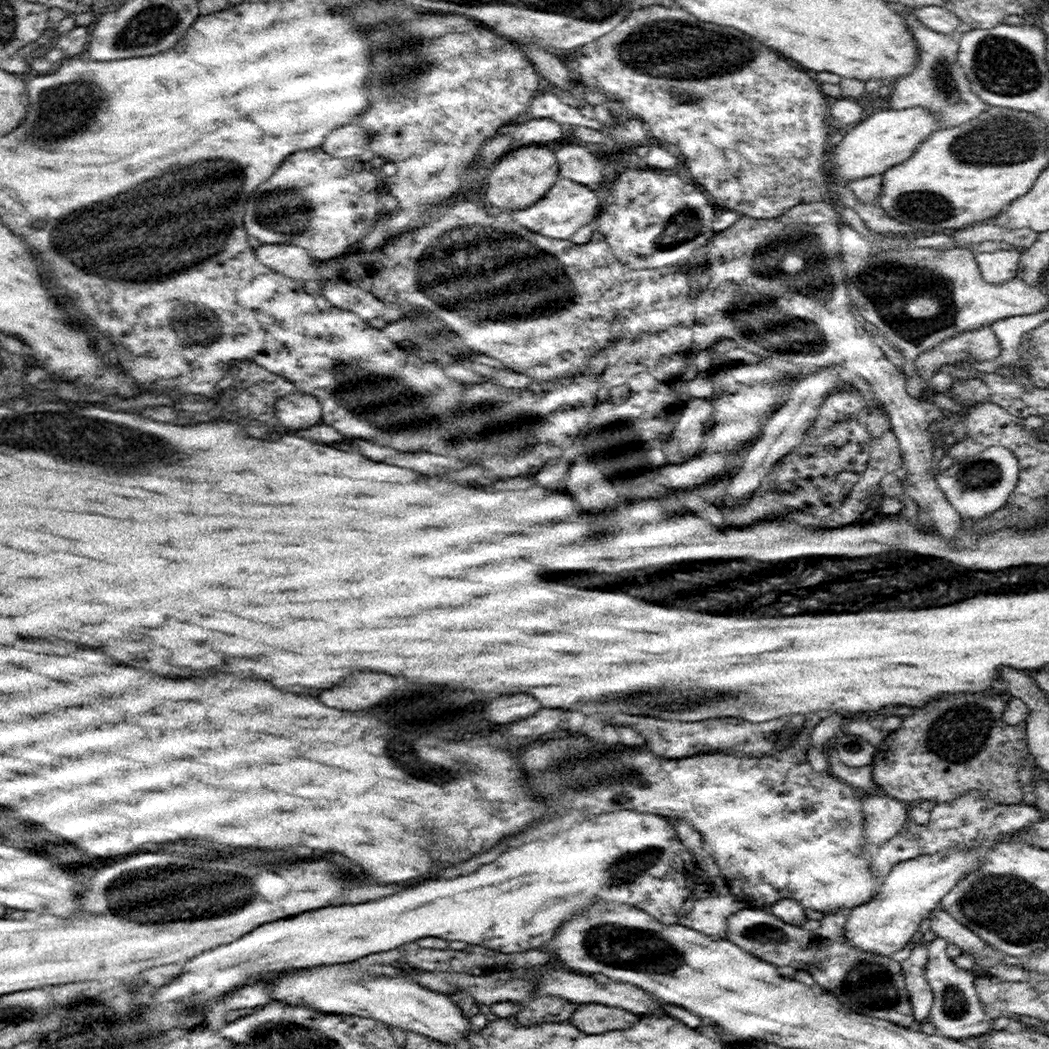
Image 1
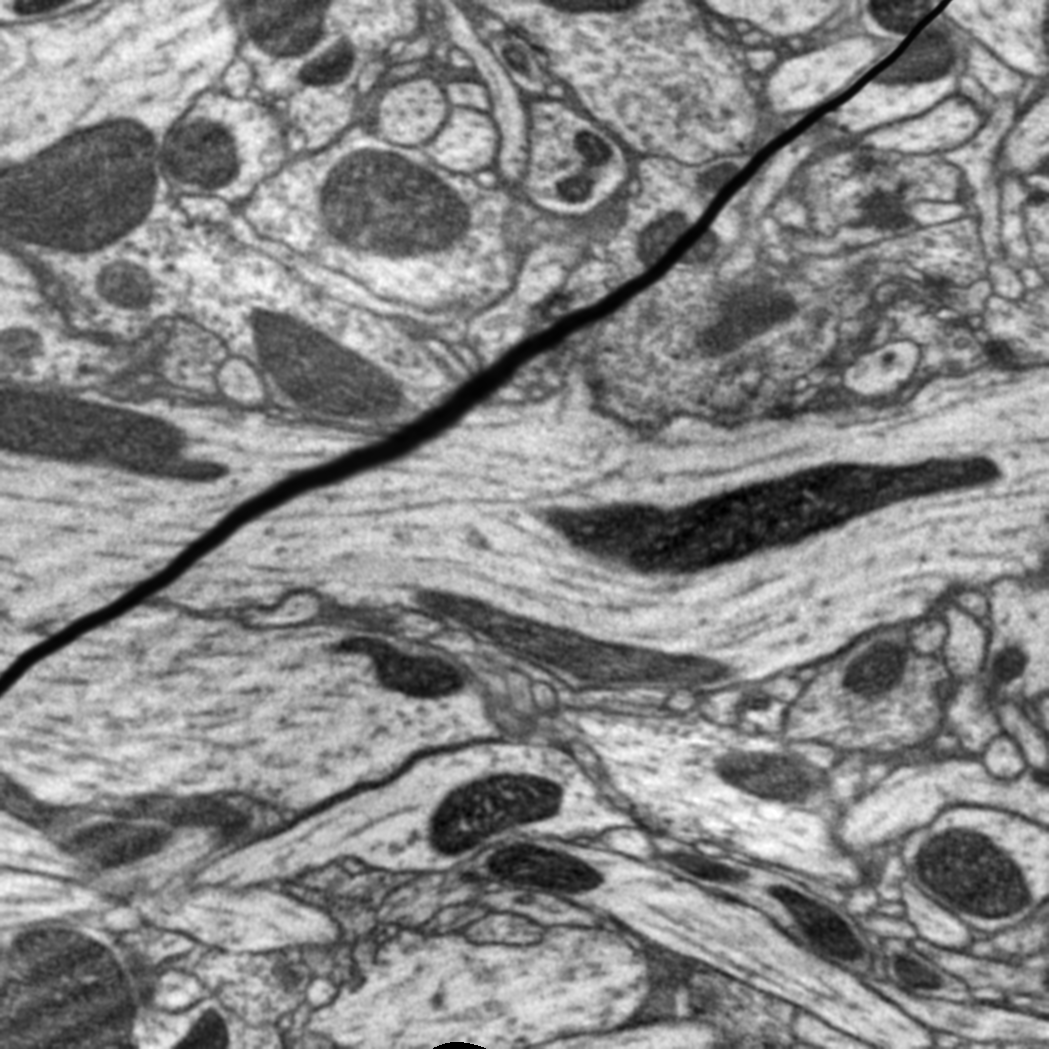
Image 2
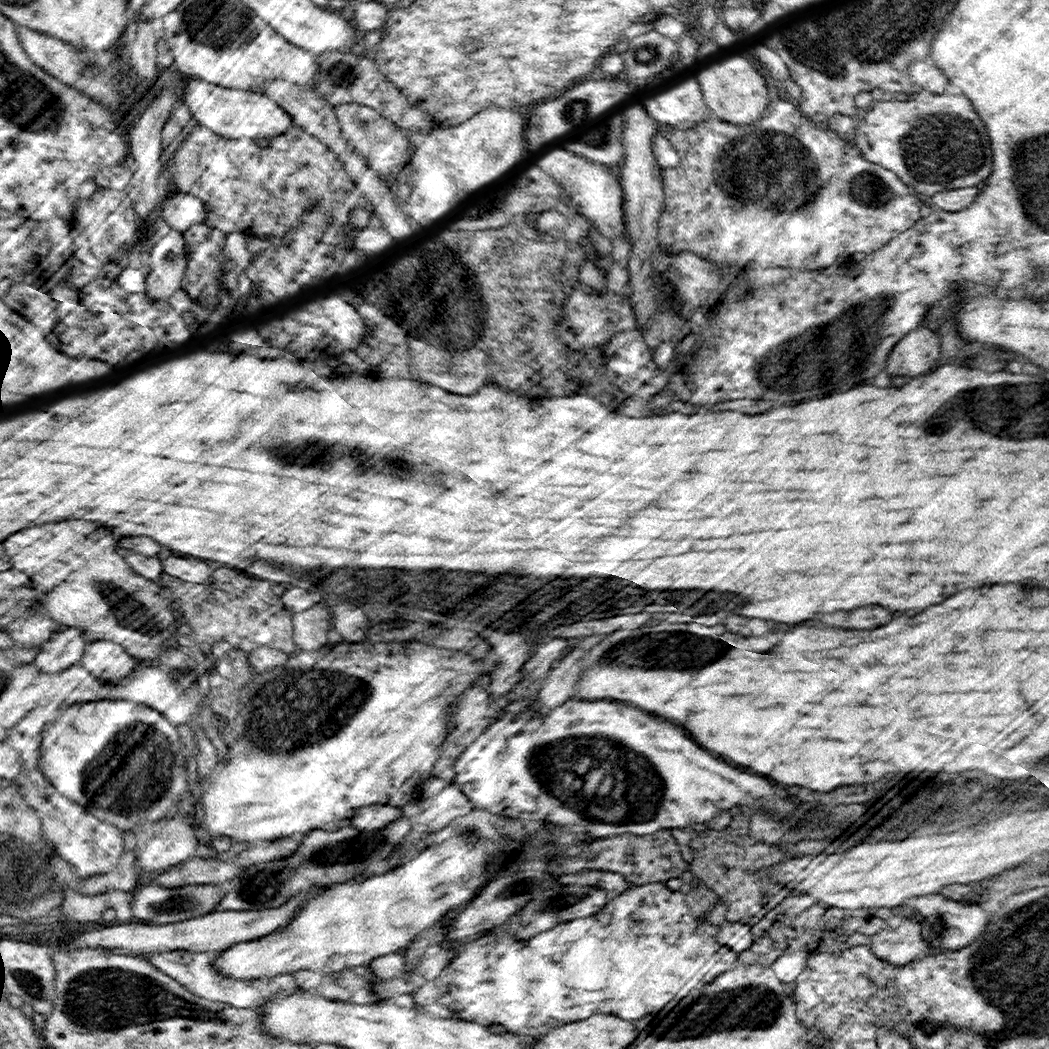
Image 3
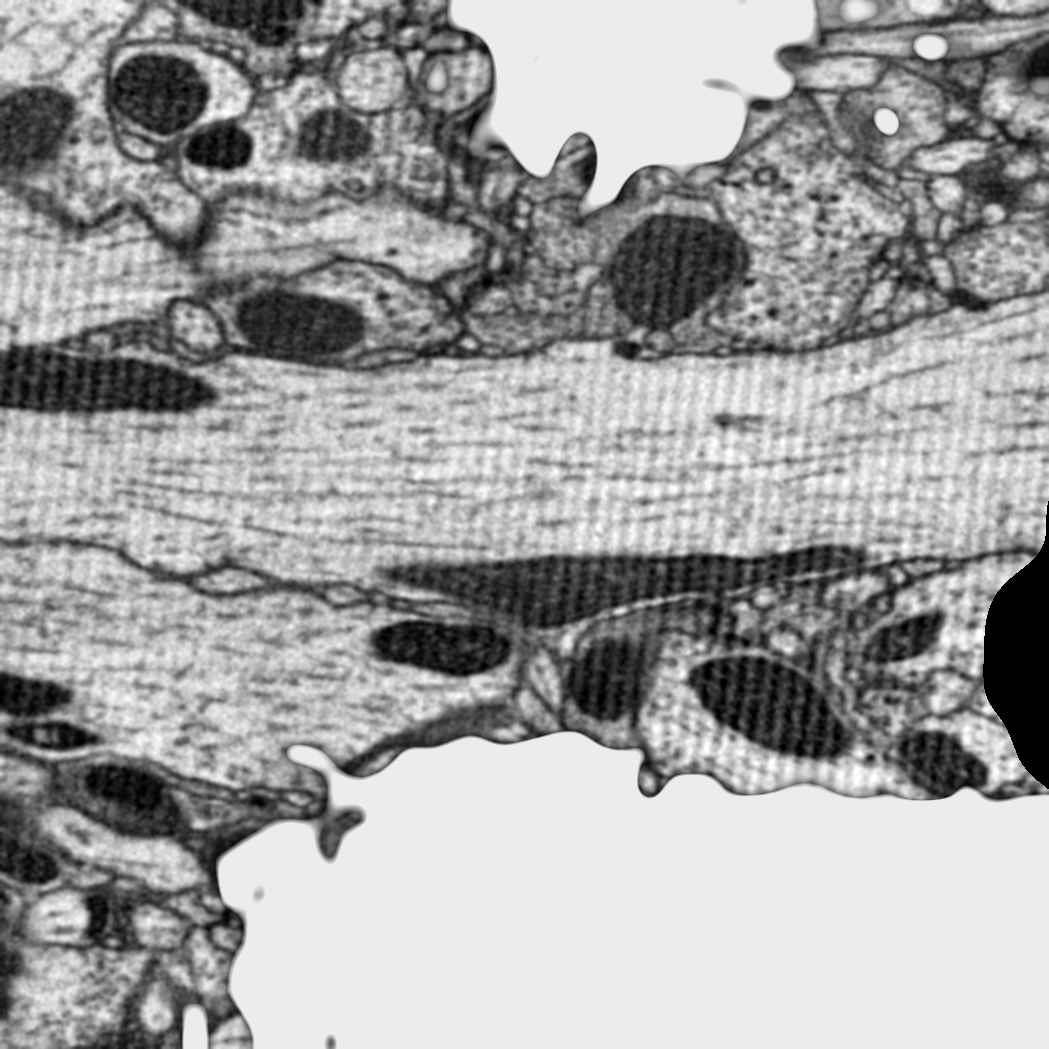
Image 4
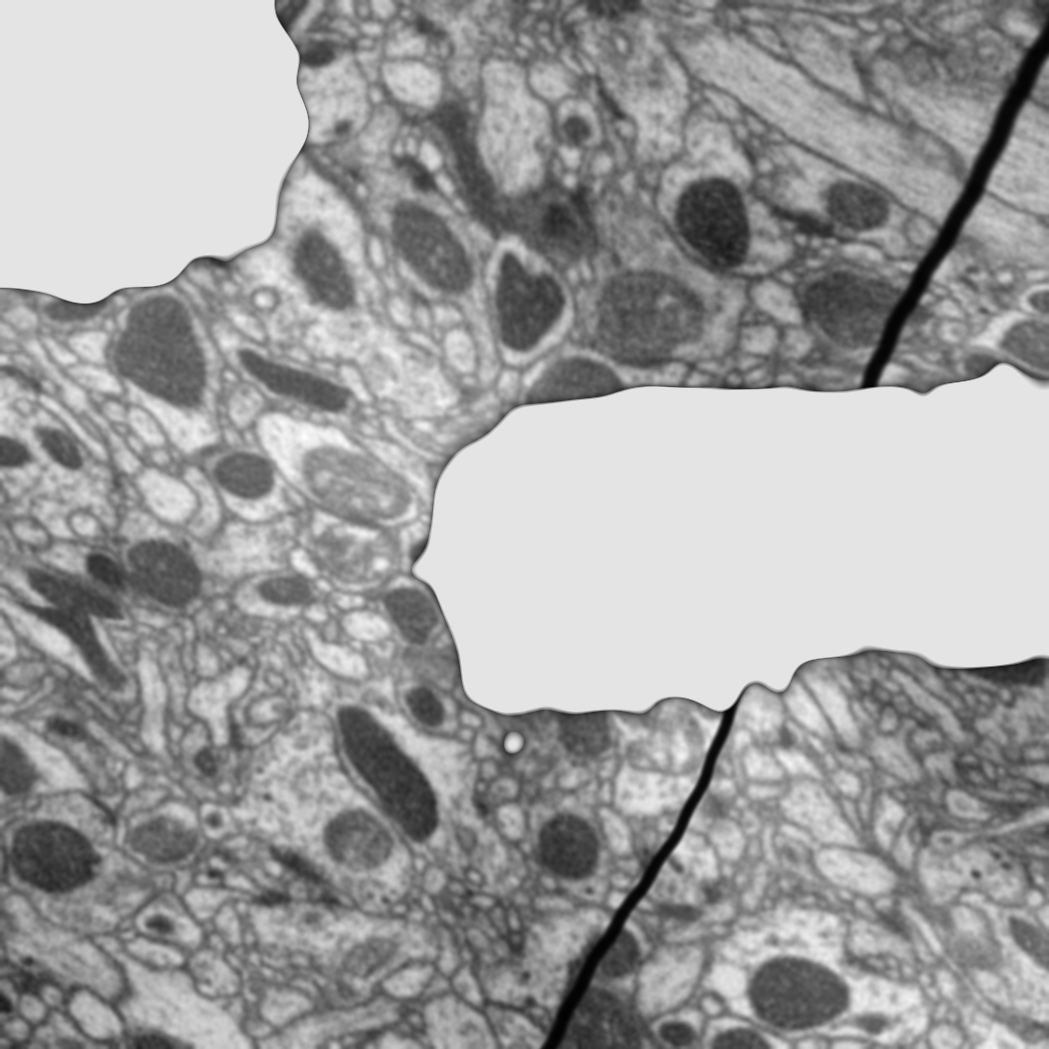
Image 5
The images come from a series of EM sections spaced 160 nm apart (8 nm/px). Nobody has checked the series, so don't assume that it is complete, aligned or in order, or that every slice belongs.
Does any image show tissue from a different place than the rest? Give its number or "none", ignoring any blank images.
5

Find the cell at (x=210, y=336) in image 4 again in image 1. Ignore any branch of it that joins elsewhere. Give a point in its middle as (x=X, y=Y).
(x=299, y=412)

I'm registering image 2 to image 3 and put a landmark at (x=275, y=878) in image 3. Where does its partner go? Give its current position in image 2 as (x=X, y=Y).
(x=833, y=926)

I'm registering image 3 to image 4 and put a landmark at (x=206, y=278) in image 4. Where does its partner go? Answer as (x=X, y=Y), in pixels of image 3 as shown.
(x=892, y=314)

